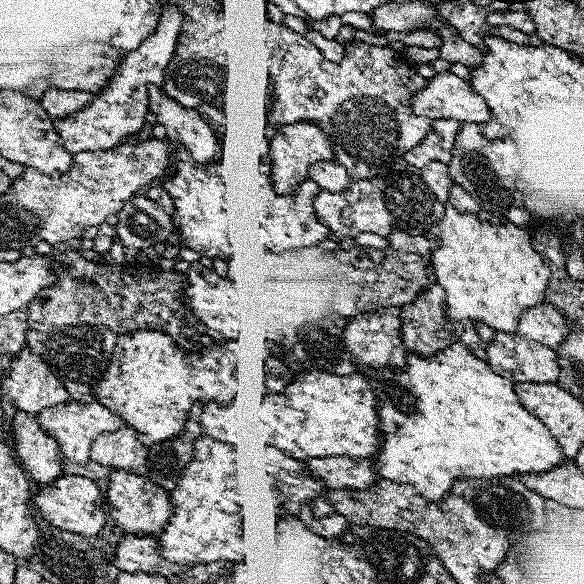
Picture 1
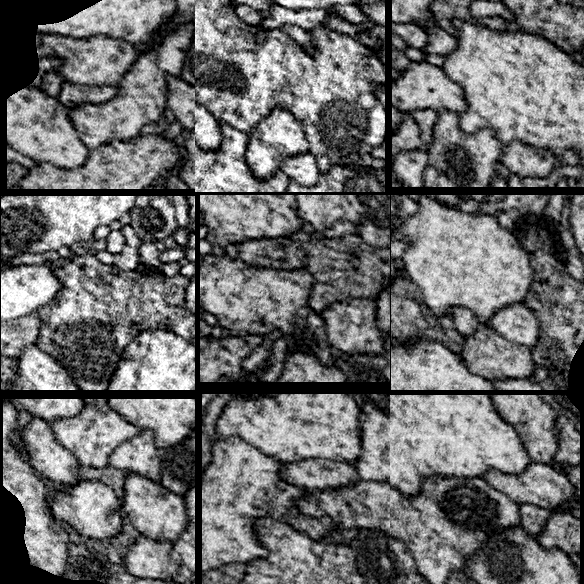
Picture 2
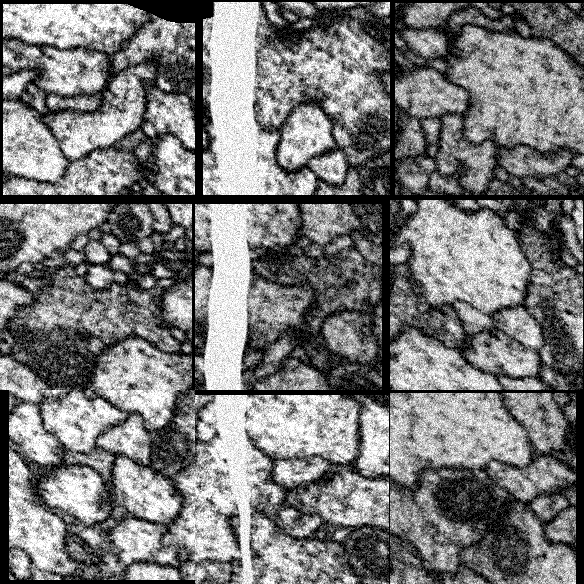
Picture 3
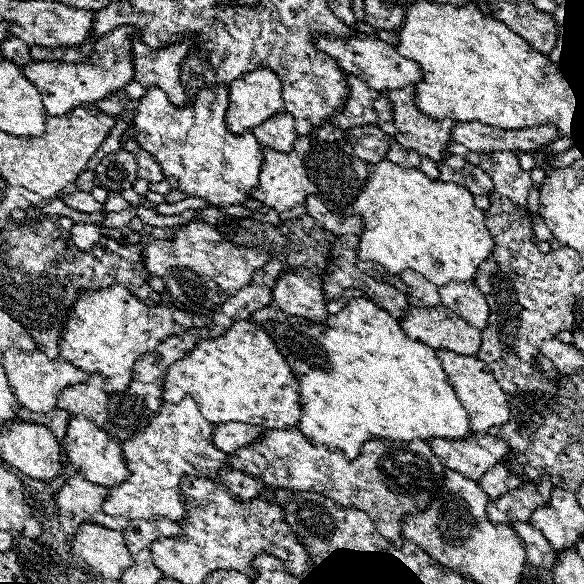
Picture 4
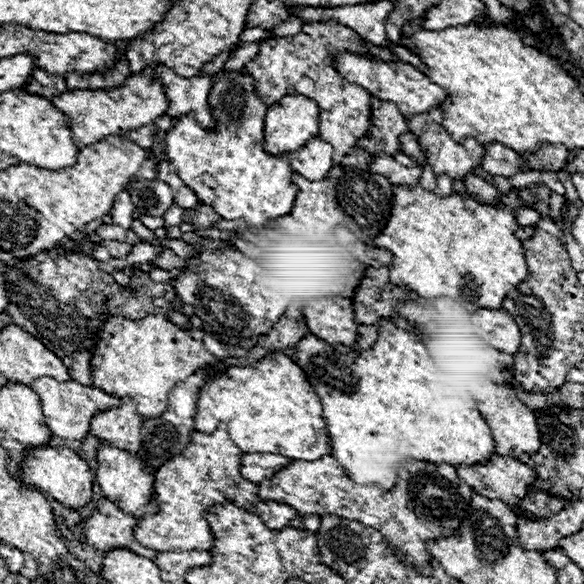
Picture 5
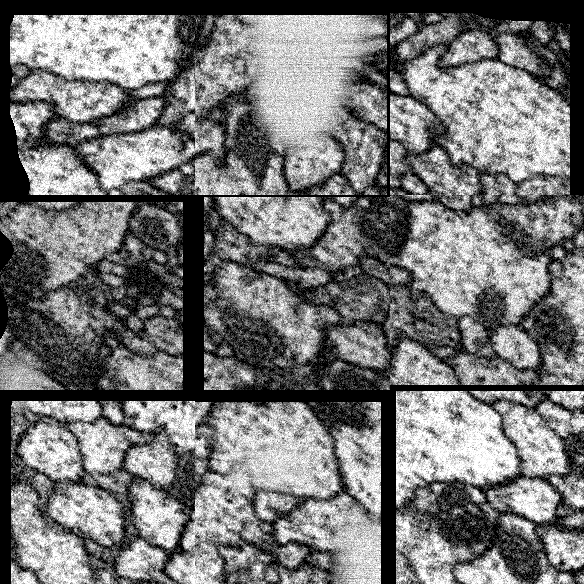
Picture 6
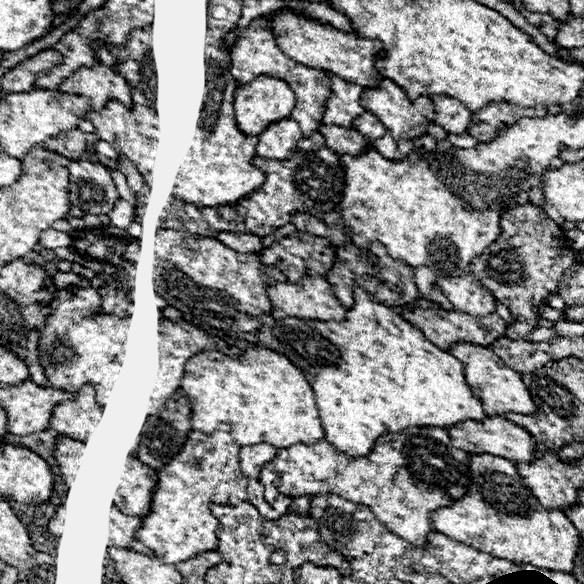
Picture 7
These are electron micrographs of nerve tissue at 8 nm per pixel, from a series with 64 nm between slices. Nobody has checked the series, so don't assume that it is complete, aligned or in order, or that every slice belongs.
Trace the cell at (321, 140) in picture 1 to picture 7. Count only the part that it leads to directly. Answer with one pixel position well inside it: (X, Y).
(265, 101)

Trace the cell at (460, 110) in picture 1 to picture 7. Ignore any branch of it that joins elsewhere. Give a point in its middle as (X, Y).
(321, 46)

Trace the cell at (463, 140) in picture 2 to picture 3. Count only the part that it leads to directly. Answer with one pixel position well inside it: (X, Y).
(473, 166)

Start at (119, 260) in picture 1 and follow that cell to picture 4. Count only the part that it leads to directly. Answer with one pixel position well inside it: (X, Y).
(84, 236)

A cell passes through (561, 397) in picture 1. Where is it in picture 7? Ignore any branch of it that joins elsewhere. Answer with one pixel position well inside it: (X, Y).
(500, 389)

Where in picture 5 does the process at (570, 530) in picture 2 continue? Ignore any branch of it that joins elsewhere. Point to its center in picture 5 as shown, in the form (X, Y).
(547, 535)

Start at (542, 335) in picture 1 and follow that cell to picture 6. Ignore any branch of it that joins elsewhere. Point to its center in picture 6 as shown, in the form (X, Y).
(512, 344)

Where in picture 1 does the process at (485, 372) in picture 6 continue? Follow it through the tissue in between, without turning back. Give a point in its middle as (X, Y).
(521, 360)

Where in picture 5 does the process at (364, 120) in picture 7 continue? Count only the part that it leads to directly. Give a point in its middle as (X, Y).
(412, 148)

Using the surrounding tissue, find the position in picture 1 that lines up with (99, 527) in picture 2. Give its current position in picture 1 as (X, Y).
(77, 518)

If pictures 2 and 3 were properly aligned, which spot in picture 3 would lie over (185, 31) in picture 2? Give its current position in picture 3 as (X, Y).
(163, 42)

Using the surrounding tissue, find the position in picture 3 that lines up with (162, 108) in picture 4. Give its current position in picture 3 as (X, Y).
(173, 148)

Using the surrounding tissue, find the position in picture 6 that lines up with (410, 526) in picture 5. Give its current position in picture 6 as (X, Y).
(445, 554)

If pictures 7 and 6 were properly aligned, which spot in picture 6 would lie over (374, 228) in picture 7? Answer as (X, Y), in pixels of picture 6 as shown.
(426, 271)

